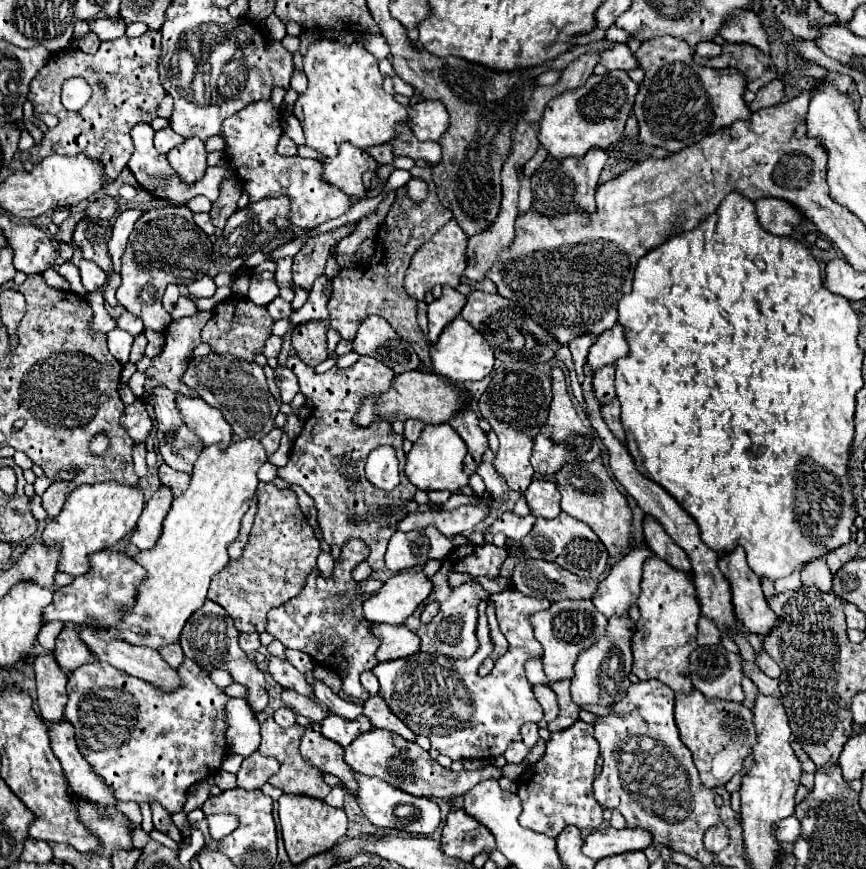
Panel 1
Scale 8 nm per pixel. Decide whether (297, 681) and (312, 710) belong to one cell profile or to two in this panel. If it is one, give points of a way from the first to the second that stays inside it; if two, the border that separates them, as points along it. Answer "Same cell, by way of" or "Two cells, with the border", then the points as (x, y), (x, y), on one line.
Two cells, with the border (283, 688), (292, 688), (293, 690), (295, 690), (295, 692), (298, 692), (303, 696), (308, 696), (312, 699), (315, 698)

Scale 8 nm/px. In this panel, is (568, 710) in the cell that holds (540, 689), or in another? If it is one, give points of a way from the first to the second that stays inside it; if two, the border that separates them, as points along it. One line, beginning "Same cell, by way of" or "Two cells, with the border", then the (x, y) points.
Two cells, with the border (549, 723), (552, 722), (558, 716), (559, 713), (557, 695), (555, 694), (555, 692), (553, 692), (553, 689), (550, 687), (550, 685)

